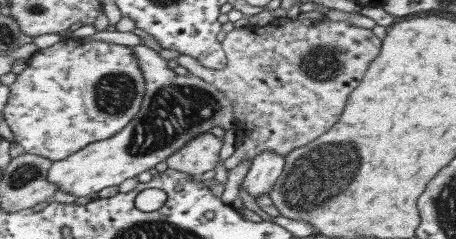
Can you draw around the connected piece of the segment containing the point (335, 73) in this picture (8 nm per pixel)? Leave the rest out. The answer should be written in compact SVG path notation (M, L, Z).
M321 17L320 24L307 26L300 23L298 20L277 20L265 27L257 27L249 23L249 25L242 27L241 29L233 29L229 32L227 37L222 41L222 49L225 51L228 59L226 67L221 70L205 68L202 64L199 64L199 61L196 58L187 56L186 54L181 54L177 57L177 64L186 68L189 74L216 86L216 88L221 92L224 92L225 97L229 97L229 100L233 103L233 114L238 124L234 127L236 147L232 156L224 161L226 170L230 171L232 168L239 166L239 164L246 160L246 158L252 161L258 154L261 154L266 150L272 150L275 154L280 154L285 157L290 152L294 152L296 148L305 146L306 144L313 142L316 138L322 136L322 134L325 134L340 119L340 114L345 108L345 103L347 103L347 99L349 99L349 94L359 86L369 65L379 56L381 45L382 40L379 39L371 29L363 29L351 23L347 23L347 21L332 21Z

